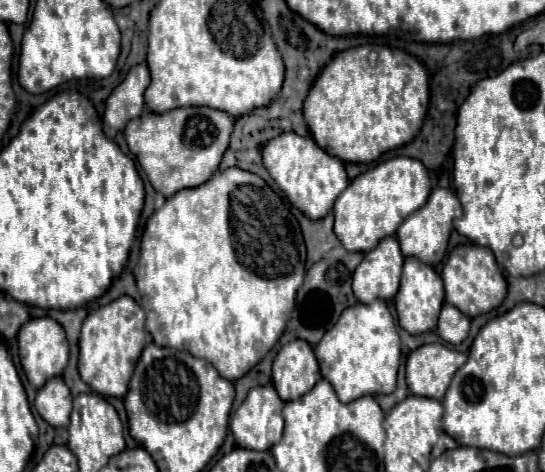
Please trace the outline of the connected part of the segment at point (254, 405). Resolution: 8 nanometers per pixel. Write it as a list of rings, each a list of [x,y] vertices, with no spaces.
[[[272,385],[256,387],[230,419],[230,429],[240,447],[266,451],[282,437],[284,401]]]

